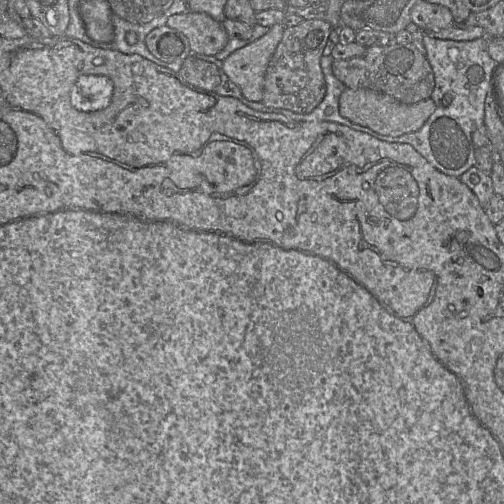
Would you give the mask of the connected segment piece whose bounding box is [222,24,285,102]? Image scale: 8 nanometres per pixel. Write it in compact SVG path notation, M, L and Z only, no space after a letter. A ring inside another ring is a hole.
M282 24L272 26L265 35L234 51L223 61L224 73L239 87L245 99L262 101L265 73L284 29Z

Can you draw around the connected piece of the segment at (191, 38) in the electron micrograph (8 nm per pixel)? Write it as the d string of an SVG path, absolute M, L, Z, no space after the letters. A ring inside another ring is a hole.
M206 13L175 14L167 19L166 26L186 36L191 53L214 56L229 40L223 24Z

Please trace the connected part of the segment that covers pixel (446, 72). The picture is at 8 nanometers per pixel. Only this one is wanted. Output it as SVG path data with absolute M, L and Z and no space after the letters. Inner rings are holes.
M425 33L423 37L425 56L435 77L435 86L431 95L431 99L435 102L435 111L415 132L396 137L382 135L342 117L339 112L339 98L346 87L333 75L334 59L331 55L323 55L321 58L321 67L326 82L326 93L322 102L309 114L298 114L279 108L275 108L275 113L300 122L335 122L384 142L409 144L438 171L459 178L474 166L475 148L472 134L480 126L485 126L484 105L487 94L490 94L491 75L497 64L488 53L488 40L486 37L470 41L443 40L430 37Z

